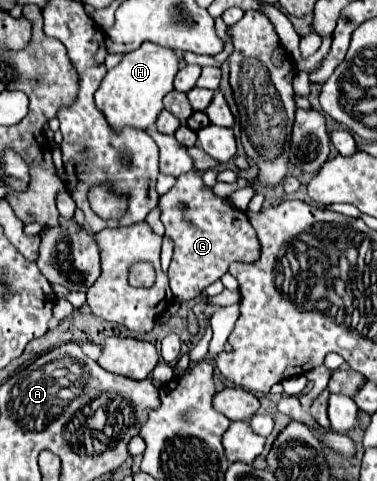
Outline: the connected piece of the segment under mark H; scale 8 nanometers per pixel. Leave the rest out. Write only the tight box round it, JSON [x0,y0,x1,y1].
[95,42,179,130]

